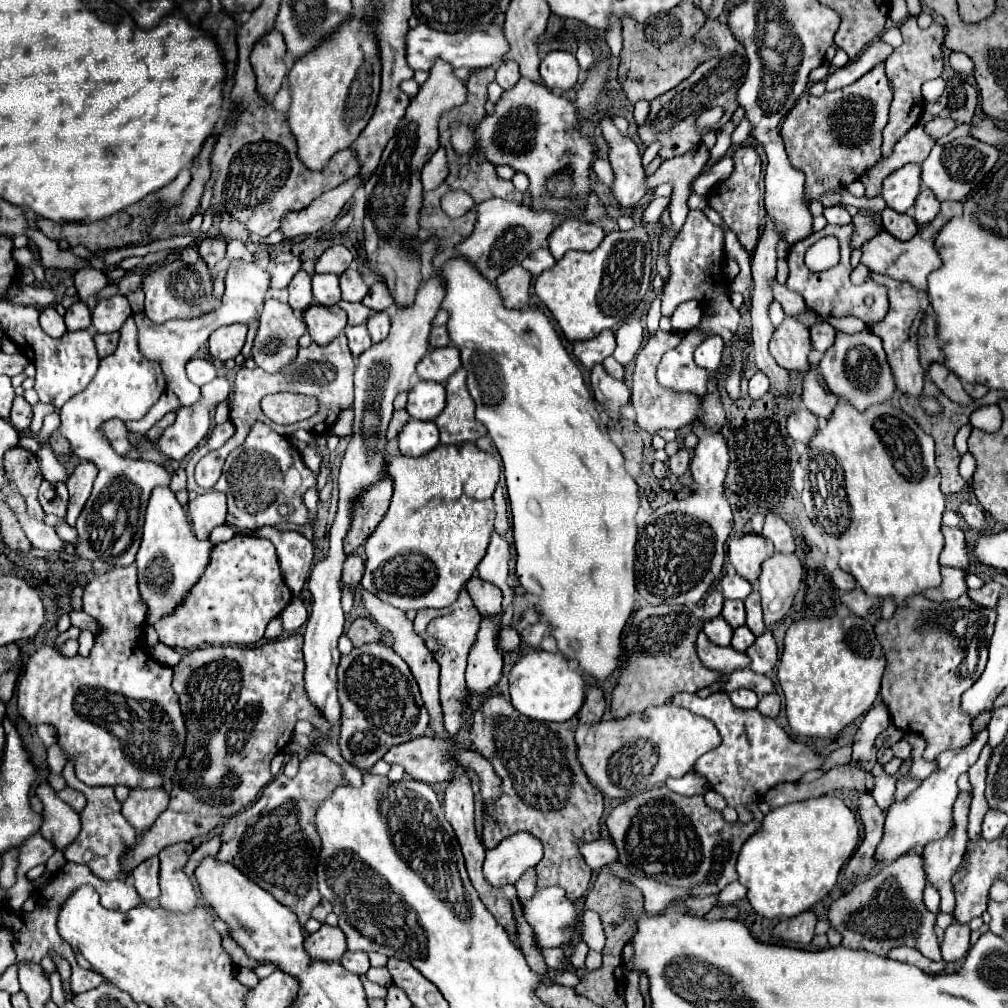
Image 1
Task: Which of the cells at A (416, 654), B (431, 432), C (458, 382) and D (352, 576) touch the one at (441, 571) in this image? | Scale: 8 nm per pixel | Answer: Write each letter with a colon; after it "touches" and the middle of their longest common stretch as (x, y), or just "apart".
A: touches (383, 600)
B: touches (422, 455)
C: touches (458, 443)
D: touches (363, 570)

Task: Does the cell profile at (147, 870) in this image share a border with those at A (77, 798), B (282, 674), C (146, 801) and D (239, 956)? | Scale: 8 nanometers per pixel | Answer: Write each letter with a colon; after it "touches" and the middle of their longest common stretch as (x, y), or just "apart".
A: apart
B: touches (141, 862)
C: apart
D: apart

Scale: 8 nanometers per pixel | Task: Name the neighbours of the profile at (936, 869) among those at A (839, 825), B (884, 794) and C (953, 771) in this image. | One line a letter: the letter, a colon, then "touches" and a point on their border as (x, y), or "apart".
A: apart
B: apart
C: touches (950, 827)

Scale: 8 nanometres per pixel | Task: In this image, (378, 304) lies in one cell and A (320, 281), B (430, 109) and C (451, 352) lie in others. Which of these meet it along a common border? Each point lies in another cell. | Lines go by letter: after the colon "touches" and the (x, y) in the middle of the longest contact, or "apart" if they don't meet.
A: apart
B: touches (388, 289)
C: apart

